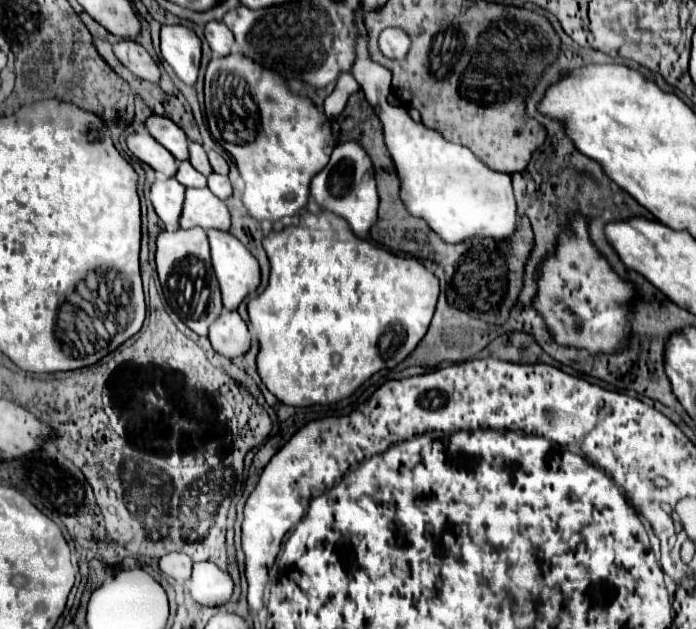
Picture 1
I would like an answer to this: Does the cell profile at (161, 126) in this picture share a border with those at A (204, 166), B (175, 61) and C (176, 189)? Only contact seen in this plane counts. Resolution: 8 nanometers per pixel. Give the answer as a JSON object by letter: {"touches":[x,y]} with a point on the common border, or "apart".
{"A":{"touches":[188,150]},"B":"apart","C":"apart"}

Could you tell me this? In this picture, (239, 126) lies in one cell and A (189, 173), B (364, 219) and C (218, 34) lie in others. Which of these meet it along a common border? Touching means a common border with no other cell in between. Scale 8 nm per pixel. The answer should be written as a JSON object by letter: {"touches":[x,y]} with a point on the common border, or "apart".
{"A":"apart","B":{"touches":[321,170]},"C":{"touches":[222,55]}}

